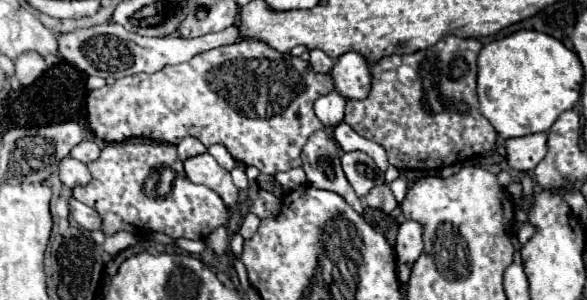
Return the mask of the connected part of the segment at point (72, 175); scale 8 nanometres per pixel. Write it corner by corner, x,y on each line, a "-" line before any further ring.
68,157
60,161
60,181
66,187
74,189
76,185
86,185
90,181
90,171
84,163

